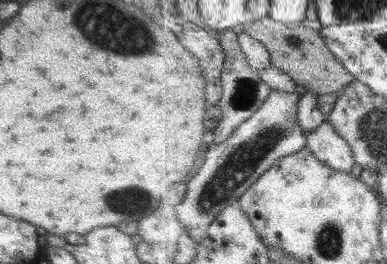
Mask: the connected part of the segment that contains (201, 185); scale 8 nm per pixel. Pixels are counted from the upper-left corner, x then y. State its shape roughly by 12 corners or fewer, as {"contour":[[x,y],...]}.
{"contour":[[273,89],[224,145],[204,148],[185,201],[191,234],[275,161],[301,151],[307,132],[296,93]]}

